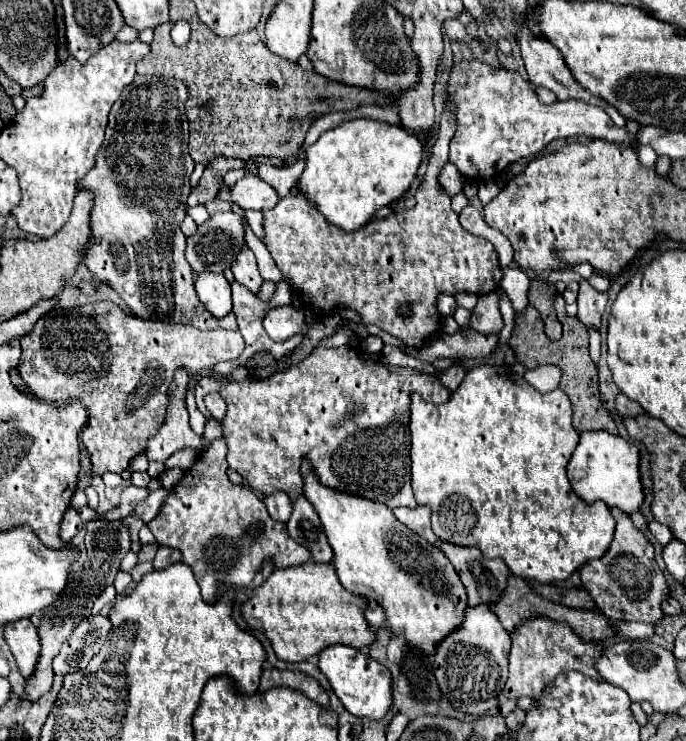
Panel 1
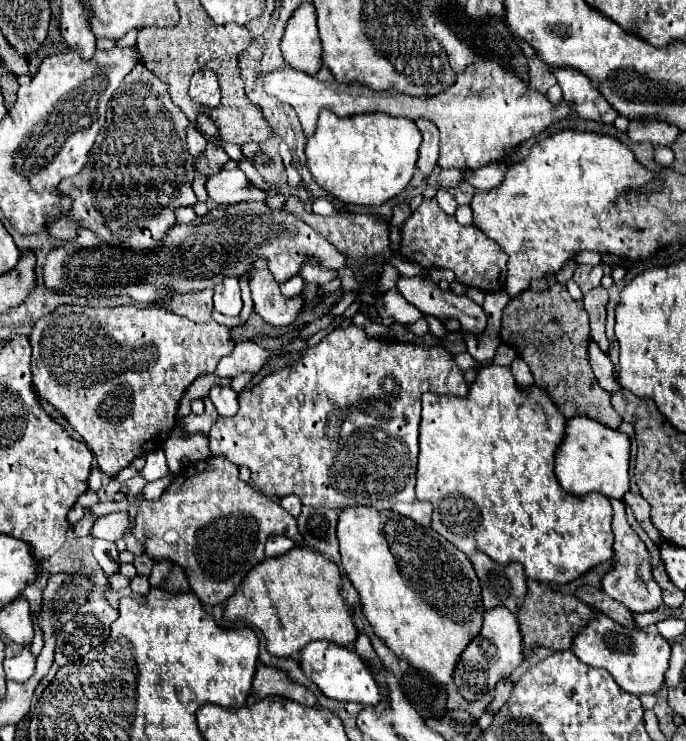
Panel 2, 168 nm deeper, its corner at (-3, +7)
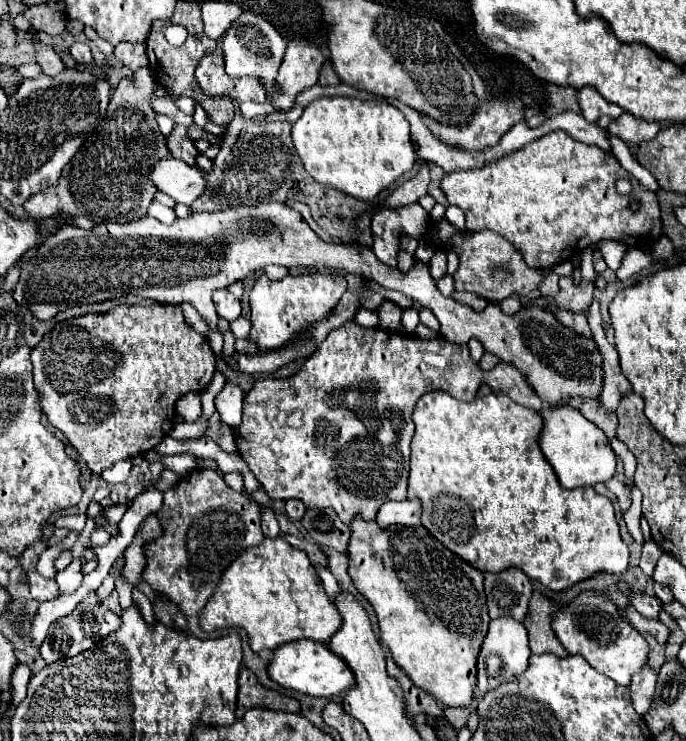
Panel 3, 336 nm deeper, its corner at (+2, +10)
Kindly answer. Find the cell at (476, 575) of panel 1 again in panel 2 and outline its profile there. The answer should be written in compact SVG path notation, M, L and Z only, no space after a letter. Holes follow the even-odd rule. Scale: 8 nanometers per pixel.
M474 551L470 555L470 561L480 579L484 609L500 605L516 613L522 607L526 595L526 577L522 565L520 563L500 565L480 551Z

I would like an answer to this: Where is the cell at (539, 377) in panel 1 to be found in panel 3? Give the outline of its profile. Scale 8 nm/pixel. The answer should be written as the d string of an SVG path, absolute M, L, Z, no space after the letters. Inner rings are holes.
M347 322L343 324L341 328L335 328L327 334L327 338L323 340L323 344L319 344L319 348L307 358L307 362L303 364L303 368L291 376L291 378L285 378L285 380L279 380L279 378L263 378L263 380L257 380L255 386L251 388L249 394L245 394L245 400L243 400L243 422L239 428L233 428L233 436L235 436L235 442L237 442L237 450L241 454L241 458L249 464L251 472L257 476L257 480L263 484L263 490L269 494L271 500L291 500L291 498L297 498L301 500L307 508L319 508L319 506L331 506L339 518L345 522L345 524L351 524L351 520L355 516L361 516L363 520L373 520L377 510L381 508L381 504L385 500L405 500L407 498L407 476L409 476L409 444L411 444L411 438L413 438L413 432L415 432L415 424L411 420L411 414L413 414L413 408L417 404L417 400L425 394L425 392L431 392L431 390L447 390L453 398L457 400L463 400L463 402L471 402L475 398L475 392L479 390L481 384L487 384L493 392L503 392L507 394L511 400L515 400L517 404L521 406L527 406L527 408L533 408L535 412L541 412L543 410L543 400L539 396L535 396L535 392L531 390L531 386L527 384L527 380L523 378L523 374L507 364L507 362L499 362L495 368L491 370L481 370L479 364L471 358L469 354L469 346L467 344L455 344L455 342L449 342L449 340L443 340L443 338L433 338L433 340L427 340L427 338L419 338L417 334L401 334L401 332L383 332L383 330L371 330L371 328L363 328L355 322Z

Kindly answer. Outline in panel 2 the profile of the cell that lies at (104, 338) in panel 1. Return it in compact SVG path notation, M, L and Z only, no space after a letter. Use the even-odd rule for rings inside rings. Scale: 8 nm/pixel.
M60 305L36 321L30 343L34 389L70 421L108 477L114 477L136 457L164 445L176 423L176 407L182 393L198 375L214 373L218 359L232 353L236 347L232 341L232 327L218 325L214 319L194 323L164 309L136 309L134 305Z

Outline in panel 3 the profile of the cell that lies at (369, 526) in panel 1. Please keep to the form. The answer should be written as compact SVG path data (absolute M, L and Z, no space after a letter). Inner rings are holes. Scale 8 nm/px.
M361 518L351 522L349 574L355 588L373 604L377 612L381 642L391 650L395 664L403 668L411 682L447 708L469 706L477 686L475 664L479 648L489 628L483 574L443 548L443 544L423 526L393 526L389 530L381 530L375 520L365 522Z

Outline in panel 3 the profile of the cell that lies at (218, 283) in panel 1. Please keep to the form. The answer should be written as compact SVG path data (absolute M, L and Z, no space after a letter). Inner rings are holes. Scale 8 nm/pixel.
M219 290L213 294L213 302L215 302L215 308L217 308L217 314L219 318L225 318L225 320L237 320L241 316L241 304L239 300L229 294L227 290Z

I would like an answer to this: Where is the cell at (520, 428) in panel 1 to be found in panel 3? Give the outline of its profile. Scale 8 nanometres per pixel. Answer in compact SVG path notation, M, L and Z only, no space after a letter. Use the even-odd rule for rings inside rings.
M433 390L419 398L413 422L417 430L411 442L407 498L421 500L421 524L467 564L493 574L519 568L553 592L571 588L597 572L627 572L629 548L619 536L611 500L597 494L591 486L565 490L559 484L537 444L543 418L535 410L515 404L505 394L461 402L447 392Z

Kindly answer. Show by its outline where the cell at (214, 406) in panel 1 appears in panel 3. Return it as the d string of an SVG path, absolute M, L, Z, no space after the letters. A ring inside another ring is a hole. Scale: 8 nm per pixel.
M225 384L223 390L219 392L219 396L215 398L215 406L217 406L217 412L221 414L221 420L231 428L237 428L241 424L243 396L245 394L239 386Z

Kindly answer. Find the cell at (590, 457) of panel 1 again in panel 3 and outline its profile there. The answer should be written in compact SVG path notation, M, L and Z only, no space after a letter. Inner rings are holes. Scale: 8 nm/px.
M549 406L541 412L541 418L543 428L537 442L563 488L593 486L597 482L607 482L615 474L617 456L611 450L605 432L599 432L599 428L595 428L577 408Z

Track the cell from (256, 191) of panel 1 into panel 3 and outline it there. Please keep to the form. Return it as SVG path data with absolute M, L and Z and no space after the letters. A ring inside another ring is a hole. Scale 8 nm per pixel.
M173 156L159 160L147 178L159 192L171 196L179 204L191 204L203 194L205 188L203 170Z

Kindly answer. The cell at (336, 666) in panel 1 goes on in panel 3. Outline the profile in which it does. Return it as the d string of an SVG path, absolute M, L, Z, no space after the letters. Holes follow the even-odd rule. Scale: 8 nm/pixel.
M297 640L297 642L281 644L273 652L273 658L269 660L267 670L271 680L277 682L279 686L301 692L301 694L319 696L319 698L341 694L347 688L351 688L355 682L349 666L343 660L339 660L339 656L335 656L331 650L327 650L325 644L313 642L313 640Z

